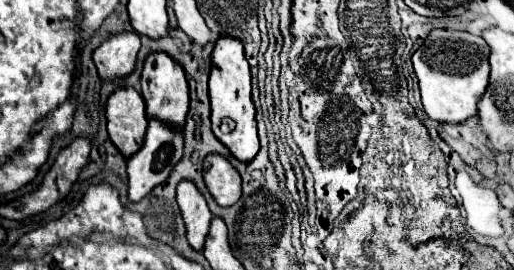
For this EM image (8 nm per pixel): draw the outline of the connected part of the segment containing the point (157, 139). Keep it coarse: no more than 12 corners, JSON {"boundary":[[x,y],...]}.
{"boundary":[[149,119],[129,157],[129,199],[163,183],[185,151],[183,129]]}

